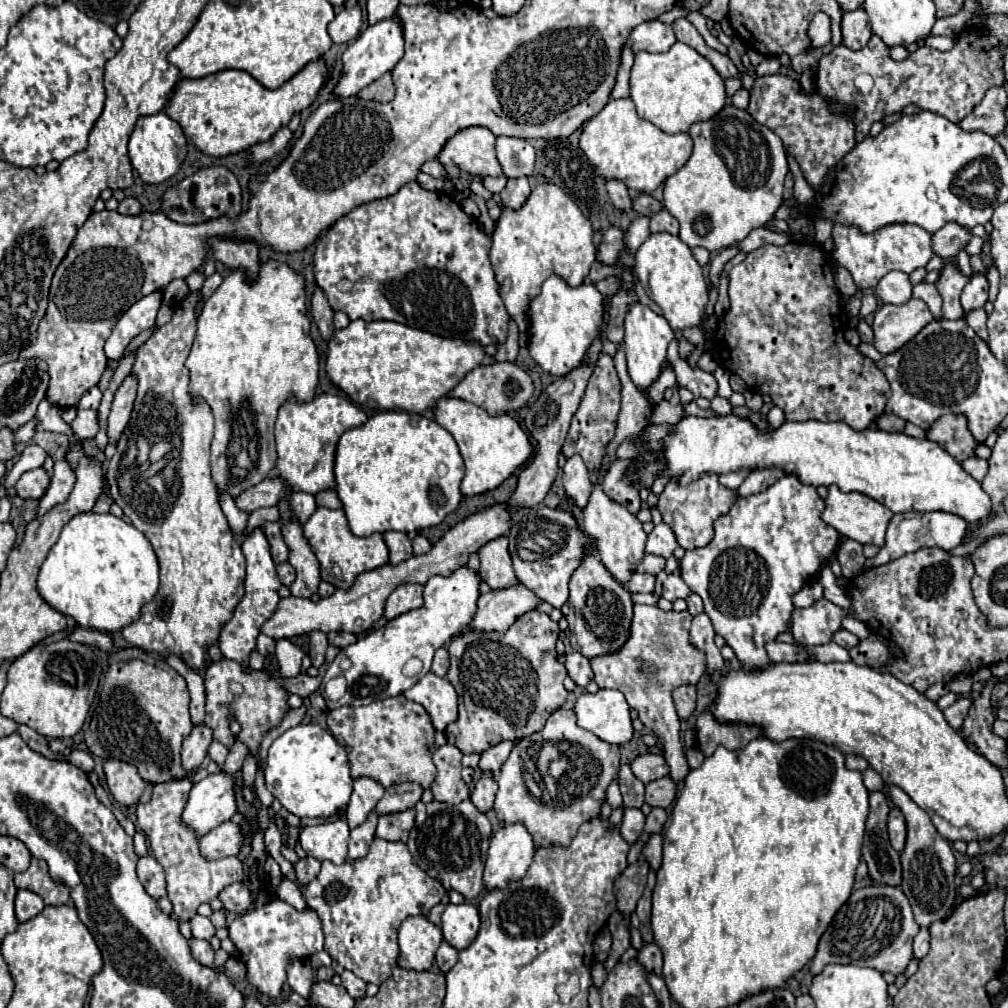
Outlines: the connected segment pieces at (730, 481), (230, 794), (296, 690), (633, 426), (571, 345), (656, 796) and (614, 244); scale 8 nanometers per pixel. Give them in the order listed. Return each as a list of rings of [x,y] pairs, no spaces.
[[[722,474],[718,478],[718,482],[724,486],[724,488],[730,488],[730,490],[736,490],[736,486],[740,486],[740,482],[744,482],[748,474]]]
[[[210,774],[192,784],[180,820],[202,838],[222,822],[228,822],[234,812],[234,778],[230,774]]]
[[[324,663],[319,668],[319,674],[316,677],[310,677],[306,674],[299,674],[296,677],[284,679],[284,689],[289,694],[298,694],[302,698],[308,697],[312,692],[319,689],[322,678],[329,667],[329,663]]]
[[[618,348],[616,356],[614,356],[614,364],[616,364],[616,372],[618,372],[618,378],[620,378],[620,384],[622,384],[622,402],[620,402],[618,422],[616,422],[616,434],[614,434],[612,442],[606,446],[606,454],[602,458],[602,464],[596,470],[596,474],[594,474],[596,484],[602,482],[604,474],[616,462],[616,448],[628,436],[640,432],[650,422],[650,402],[644,398],[642,392],[636,390],[636,386],[628,378],[626,356],[624,356],[624,350],[622,348]]]
[[[550,276],[542,284],[542,292],[530,302],[530,354],[534,362],[548,374],[562,378],[582,366],[584,356],[596,336],[600,336],[604,320],[604,300],[594,284],[570,288],[562,278]]]
[[[666,776],[666,778],[660,778],[660,780],[654,780],[646,786],[646,802],[650,806],[658,806],[658,808],[668,808],[674,798],[676,798],[676,782]]]
[[[608,228],[604,232],[604,238],[602,238],[602,244],[600,244],[600,252],[598,252],[598,260],[604,262],[604,264],[610,264],[614,266],[616,260],[620,258],[624,250],[624,232],[620,228]]]

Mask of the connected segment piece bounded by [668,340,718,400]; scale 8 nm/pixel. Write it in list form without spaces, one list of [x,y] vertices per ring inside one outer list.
[[[672,344],[668,346],[668,362],[672,362],[674,366],[674,372],[676,372],[676,380],[678,384],[686,386],[694,398],[708,398],[712,400],[716,396],[716,378],[710,374],[710,372],[704,372],[700,368],[692,368],[684,358],[680,358],[678,354],[678,344]]]

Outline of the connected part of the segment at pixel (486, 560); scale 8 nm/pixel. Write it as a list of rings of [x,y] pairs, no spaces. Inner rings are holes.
[[[496,538],[480,548],[480,578],[492,590],[506,590],[518,584],[508,554],[508,538]]]

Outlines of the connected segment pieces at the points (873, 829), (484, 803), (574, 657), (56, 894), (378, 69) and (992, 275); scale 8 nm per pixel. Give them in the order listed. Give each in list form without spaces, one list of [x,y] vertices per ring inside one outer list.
[[[882,792],[870,794],[870,814],[866,820],[866,836],[862,846],[862,860],[868,864],[868,874],[876,884],[900,886],[902,866],[900,854],[890,846],[886,818],[888,798]]]
[[[482,774],[482,776],[474,782],[470,800],[472,800],[472,804],[474,804],[482,814],[486,814],[486,812],[492,810],[492,806],[494,806],[496,790],[498,790],[496,780],[494,780],[490,774]]]
[[[570,652],[570,654],[566,656],[566,670],[568,670],[568,676],[570,676],[570,678],[576,682],[576,686],[580,686],[580,688],[586,688],[586,686],[590,684],[590,680],[594,678],[588,658],[584,658],[580,652]]]
[[[32,858],[32,864],[26,872],[14,874],[14,886],[38,894],[46,906],[62,906],[70,900],[68,888],[64,884],[54,882],[48,874],[46,862],[38,858]]]
[[[388,18],[384,22],[378,22],[376,26],[368,26],[354,42],[348,44],[348,48],[342,54],[342,76],[338,84],[334,86],[332,94],[340,100],[348,96],[356,96],[362,88],[378,80],[382,74],[390,72],[398,60],[404,56],[404,34],[398,18]]]
[[[994,264],[988,268],[986,278],[988,278],[989,282],[988,300],[994,302],[996,300],[996,294],[998,294],[998,270],[996,270]]]

